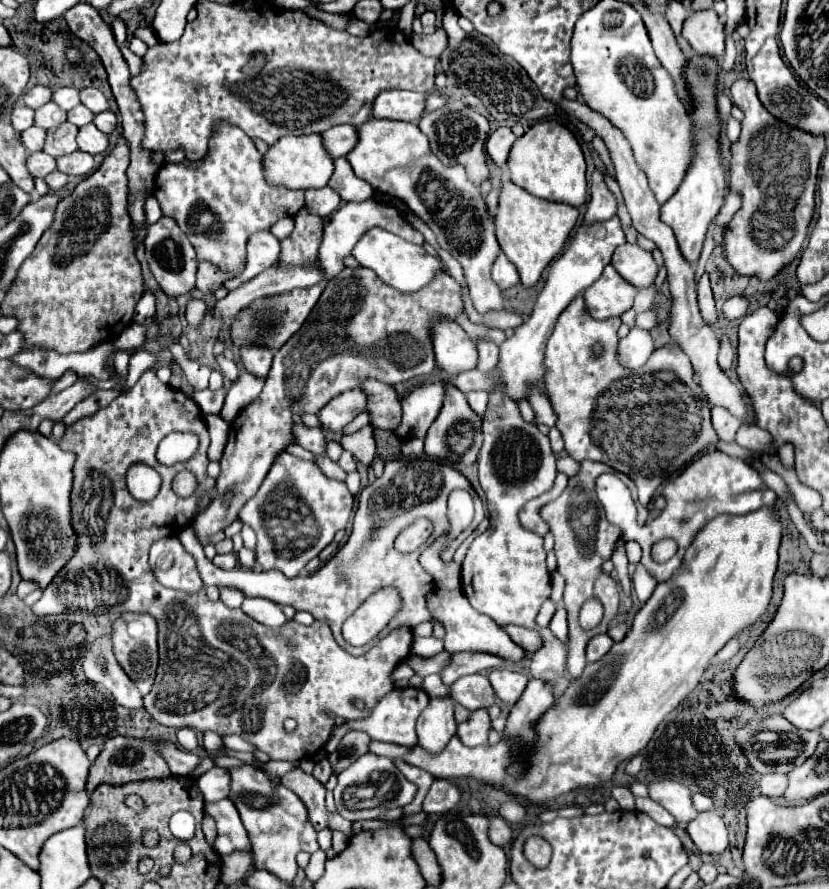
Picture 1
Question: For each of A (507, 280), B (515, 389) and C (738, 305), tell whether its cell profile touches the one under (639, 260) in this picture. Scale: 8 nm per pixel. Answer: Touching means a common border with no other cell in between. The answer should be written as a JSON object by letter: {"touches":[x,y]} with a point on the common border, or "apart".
{"A":"apart","B":{"touches":[614,250]},"C":"apart"}

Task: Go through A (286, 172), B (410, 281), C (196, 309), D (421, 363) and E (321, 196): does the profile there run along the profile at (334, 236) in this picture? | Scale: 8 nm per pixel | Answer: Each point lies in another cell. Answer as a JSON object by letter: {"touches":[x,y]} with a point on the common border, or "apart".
{"A":"apart","B":{"touches":[388,231]},"C":"apart","D":{"touches":[335,275]},"E":{"touches":[336,210]}}

